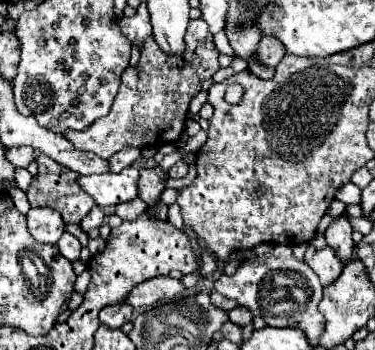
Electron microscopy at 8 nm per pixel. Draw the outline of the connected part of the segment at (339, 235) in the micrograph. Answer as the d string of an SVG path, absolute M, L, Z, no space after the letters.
M341 214L339 218L335 218L329 228L325 230L325 238L327 238L327 244L337 252L337 256L343 260L343 262L349 262L351 256L353 256L353 240L351 240L351 224L349 224L349 218L347 214Z

